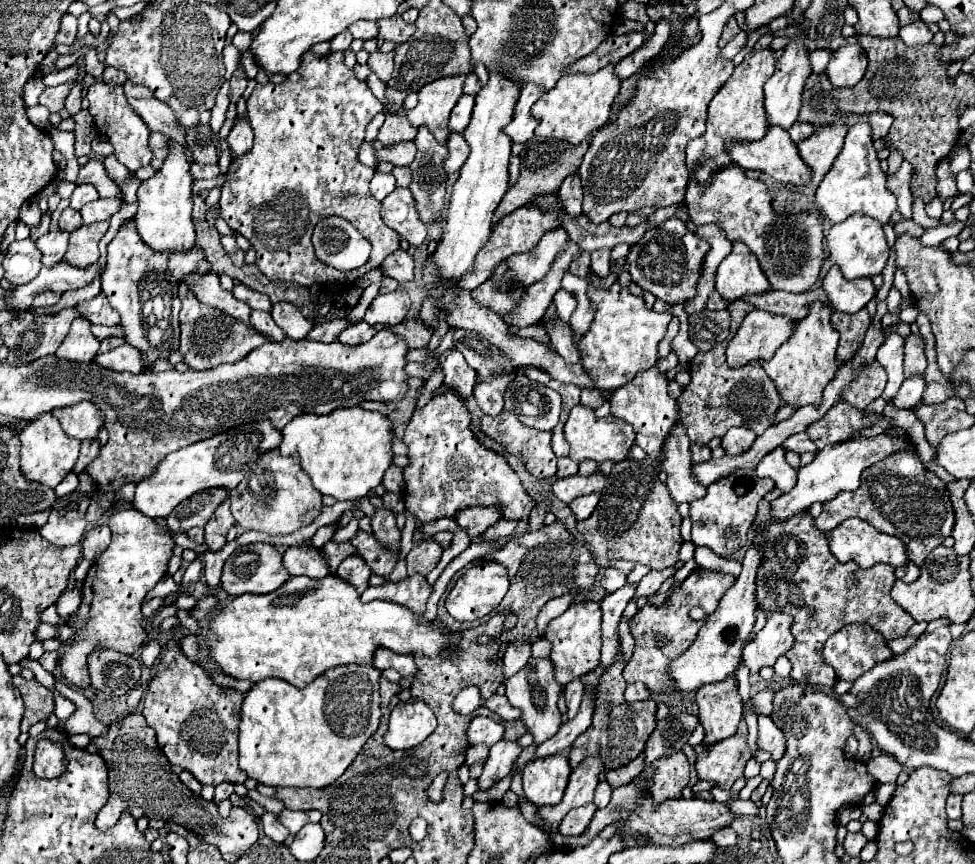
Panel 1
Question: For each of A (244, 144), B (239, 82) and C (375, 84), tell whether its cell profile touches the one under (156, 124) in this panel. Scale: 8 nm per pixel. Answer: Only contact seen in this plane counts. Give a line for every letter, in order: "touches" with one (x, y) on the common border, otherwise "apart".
A: apart
B: apart
C: apart

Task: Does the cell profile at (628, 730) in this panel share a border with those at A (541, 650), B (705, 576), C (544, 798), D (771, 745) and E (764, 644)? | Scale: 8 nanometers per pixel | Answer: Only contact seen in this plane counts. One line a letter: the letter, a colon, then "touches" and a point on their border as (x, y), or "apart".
A: apart
B: touches (623, 677)
C: touches (568, 760)
D: apart
E: apart

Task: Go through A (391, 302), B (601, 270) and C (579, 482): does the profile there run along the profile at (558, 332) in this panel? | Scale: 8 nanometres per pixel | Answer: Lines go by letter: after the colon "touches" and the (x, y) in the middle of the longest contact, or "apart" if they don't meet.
A: apart
B: apart
C: apart

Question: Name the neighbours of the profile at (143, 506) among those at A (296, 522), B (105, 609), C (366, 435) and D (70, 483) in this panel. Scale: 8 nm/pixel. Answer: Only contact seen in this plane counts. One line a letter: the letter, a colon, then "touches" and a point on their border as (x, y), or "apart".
A: touches (251, 466)
B: touches (142, 512)
C: touches (282, 438)
D: apart

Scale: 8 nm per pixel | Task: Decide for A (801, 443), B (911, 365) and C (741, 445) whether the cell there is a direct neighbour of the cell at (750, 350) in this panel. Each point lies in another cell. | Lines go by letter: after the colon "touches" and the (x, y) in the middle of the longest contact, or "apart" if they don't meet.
A: apart
B: apart
C: apart

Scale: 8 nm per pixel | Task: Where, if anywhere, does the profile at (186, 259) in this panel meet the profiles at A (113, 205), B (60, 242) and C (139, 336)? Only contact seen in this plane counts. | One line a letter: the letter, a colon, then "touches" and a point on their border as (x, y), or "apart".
A: apart
B: apart
C: touches (170, 271)

